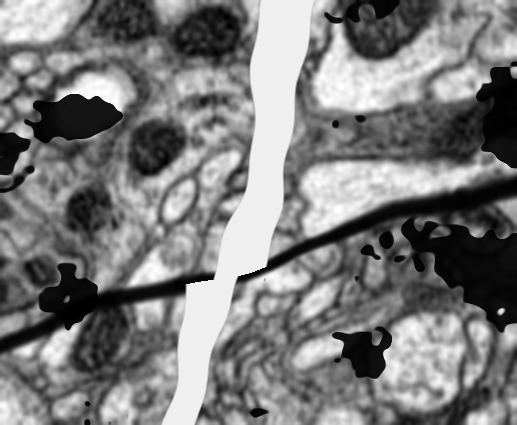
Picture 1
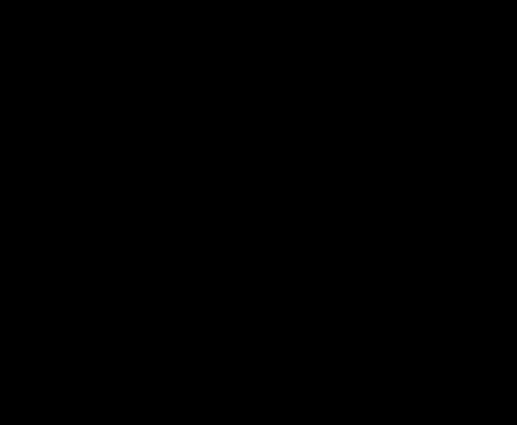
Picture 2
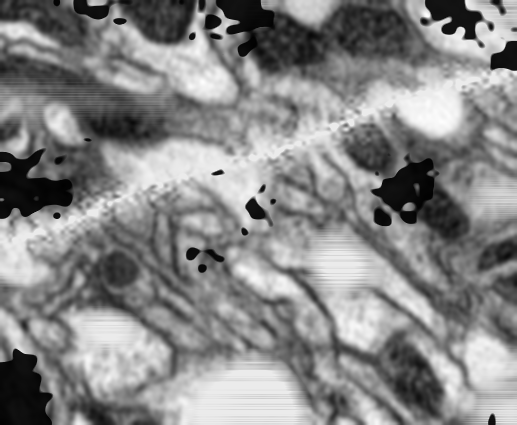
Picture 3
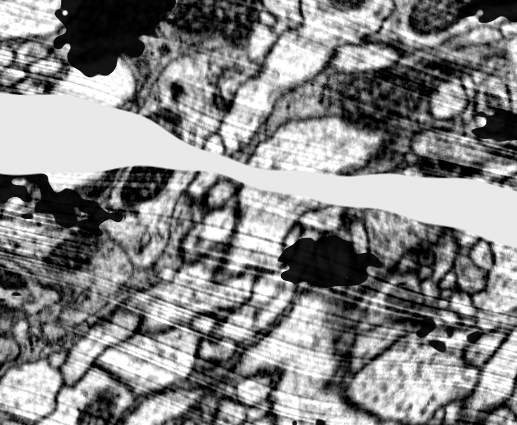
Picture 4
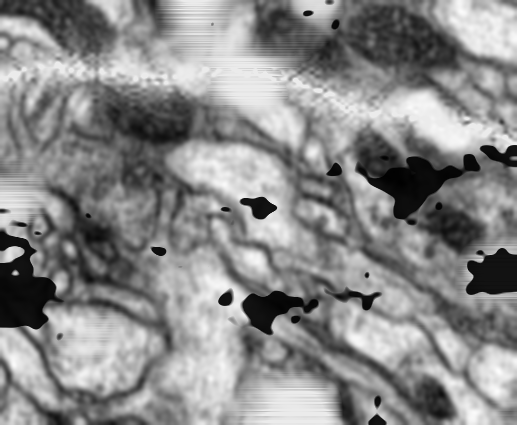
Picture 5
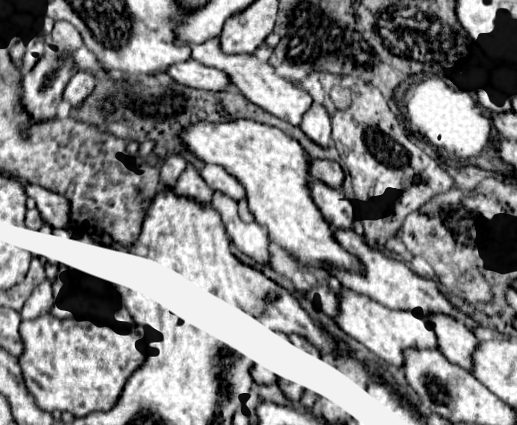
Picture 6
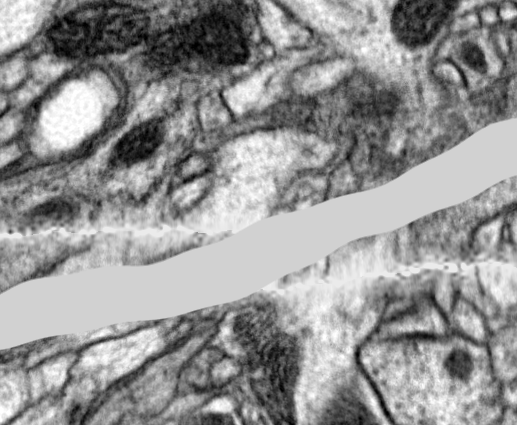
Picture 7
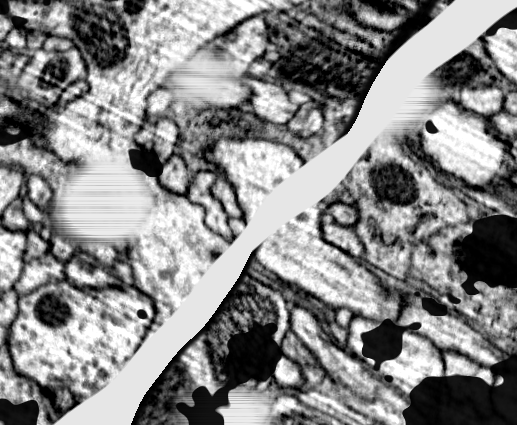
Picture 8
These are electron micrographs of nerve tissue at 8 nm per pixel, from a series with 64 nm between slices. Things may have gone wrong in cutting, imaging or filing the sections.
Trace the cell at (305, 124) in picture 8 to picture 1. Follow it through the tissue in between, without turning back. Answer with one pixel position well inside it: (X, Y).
(179, 201)

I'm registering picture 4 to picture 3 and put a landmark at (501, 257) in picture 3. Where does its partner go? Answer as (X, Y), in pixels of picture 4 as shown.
(21, 285)

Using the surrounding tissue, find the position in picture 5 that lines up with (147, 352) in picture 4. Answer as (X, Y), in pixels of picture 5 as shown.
(373, 321)

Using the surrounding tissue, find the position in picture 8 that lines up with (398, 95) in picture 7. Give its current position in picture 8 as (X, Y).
(121, 108)

